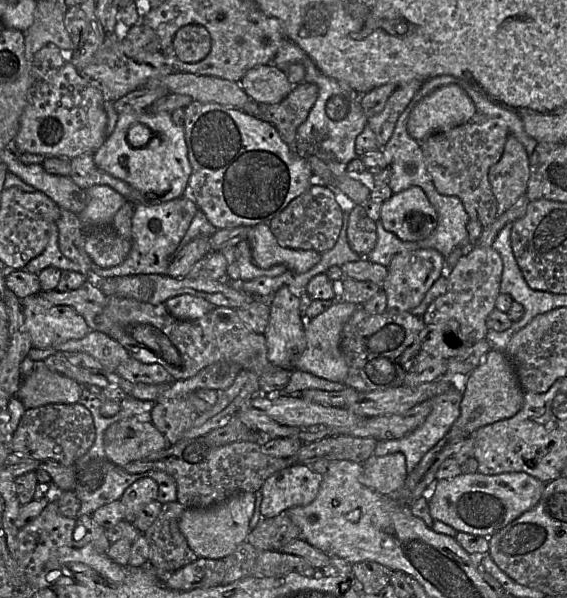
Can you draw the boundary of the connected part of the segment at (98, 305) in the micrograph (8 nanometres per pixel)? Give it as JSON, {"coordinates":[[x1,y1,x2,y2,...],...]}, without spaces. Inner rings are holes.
{"coordinates":[[94,278,76,290,58,292,56,290,39,292,54,305,67,305,82,315,91,331,98,331,96,319,101,315,107,303,107,296,101,291]]}

